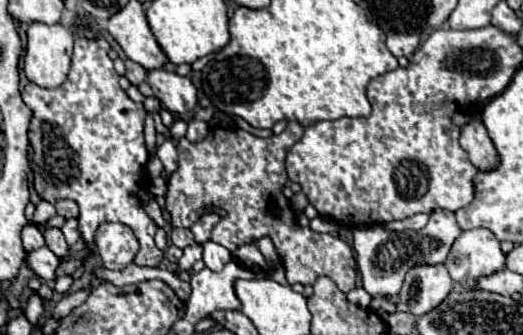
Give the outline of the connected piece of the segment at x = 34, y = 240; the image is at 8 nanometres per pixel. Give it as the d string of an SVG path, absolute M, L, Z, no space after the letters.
M29 223L23 227L23 233L21 233L21 239L23 239L23 247L27 251L33 251L33 249L39 249L45 245L45 239L43 239L43 233L37 225Z

